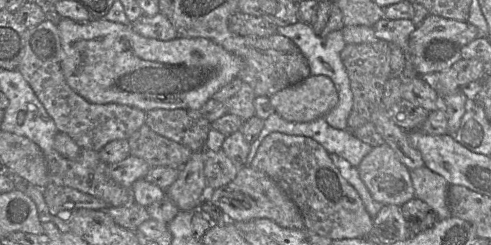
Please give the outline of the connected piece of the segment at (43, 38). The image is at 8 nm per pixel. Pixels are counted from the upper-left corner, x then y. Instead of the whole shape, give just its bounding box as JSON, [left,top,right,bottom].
[18,20,146,153]

